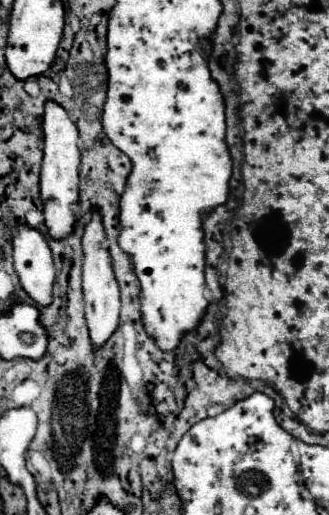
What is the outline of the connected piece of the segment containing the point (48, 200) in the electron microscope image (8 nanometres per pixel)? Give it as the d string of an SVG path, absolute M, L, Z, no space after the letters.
M47 101L43 115L43 135L45 135L45 155L41 165L41 201L43 201L45 225L49 227L51 237L67 237L73 231L75 223L69 205L79 201L79 175L77 175L81 157L77 147L79 129L59 103Z

